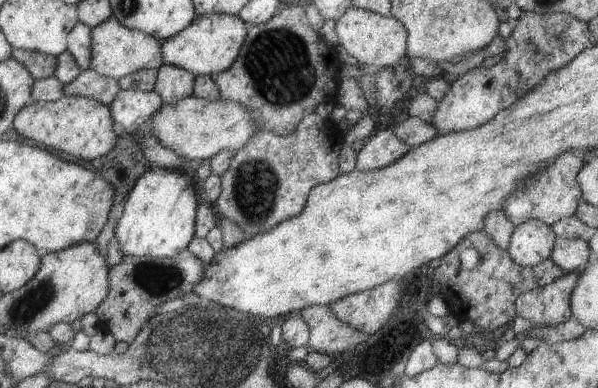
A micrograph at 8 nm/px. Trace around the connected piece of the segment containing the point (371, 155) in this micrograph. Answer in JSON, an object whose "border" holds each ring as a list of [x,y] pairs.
{"border":[[[377,130],[367,140],[367,144],[356,153],[355,169],[359,172],[368,172],[384,168],[399,160],[410,149],[398,140],[391,130]]]}

